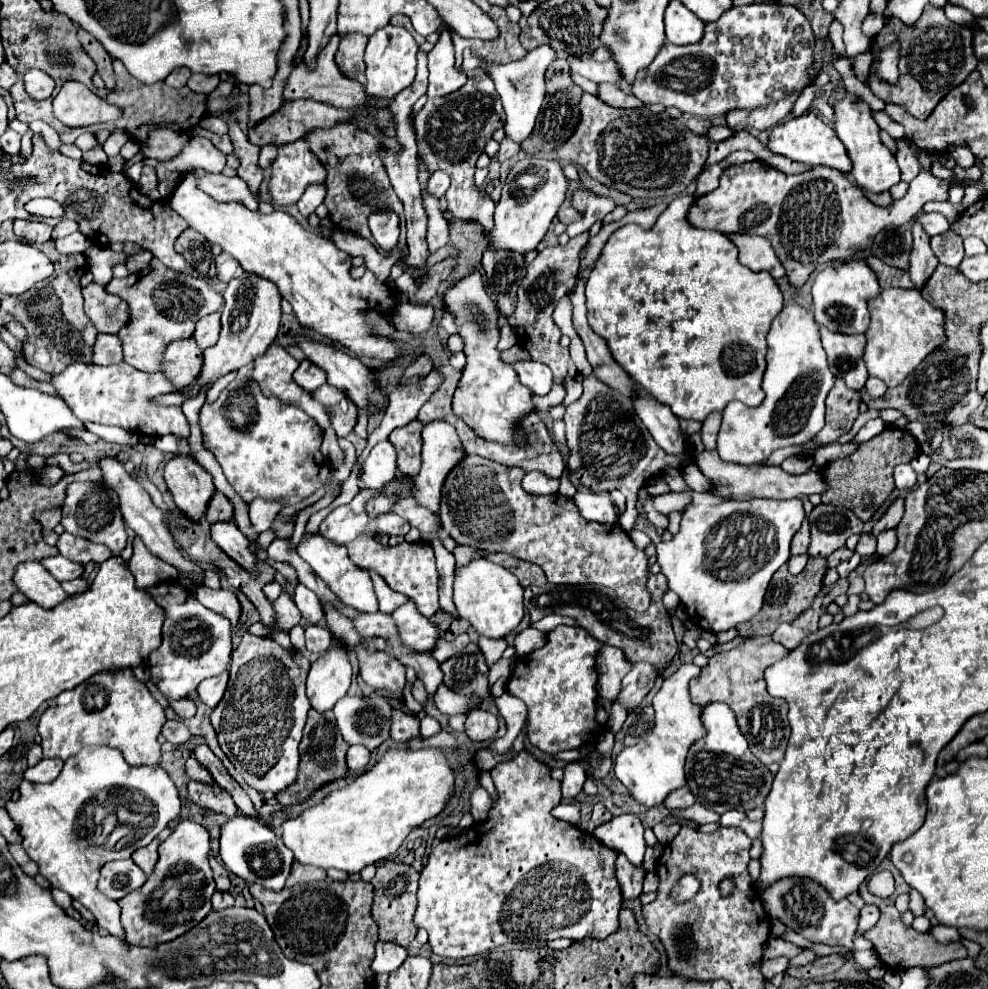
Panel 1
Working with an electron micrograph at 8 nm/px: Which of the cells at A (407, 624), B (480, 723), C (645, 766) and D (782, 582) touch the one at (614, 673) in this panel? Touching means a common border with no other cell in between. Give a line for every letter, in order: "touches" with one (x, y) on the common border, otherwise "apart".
A: apart
B: apart
C: apart
D: apart

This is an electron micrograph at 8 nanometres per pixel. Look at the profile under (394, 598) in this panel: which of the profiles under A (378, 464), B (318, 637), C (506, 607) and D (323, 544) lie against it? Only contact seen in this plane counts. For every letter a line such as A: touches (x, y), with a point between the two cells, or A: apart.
A: apart
B: apart
C: apart
D: touches (374, 590)

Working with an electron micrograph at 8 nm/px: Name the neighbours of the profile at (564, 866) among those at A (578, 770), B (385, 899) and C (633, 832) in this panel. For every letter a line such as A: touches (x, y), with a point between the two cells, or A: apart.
A: touches (560, 788)
B: touches (417, 902)
C: touches (604, 844)

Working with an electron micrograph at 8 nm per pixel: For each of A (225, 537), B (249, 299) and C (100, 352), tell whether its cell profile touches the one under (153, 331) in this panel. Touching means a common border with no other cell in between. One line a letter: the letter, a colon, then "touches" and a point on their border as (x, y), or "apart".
A: apart
B: touches (223, 301)
C: touches (122, 347)

